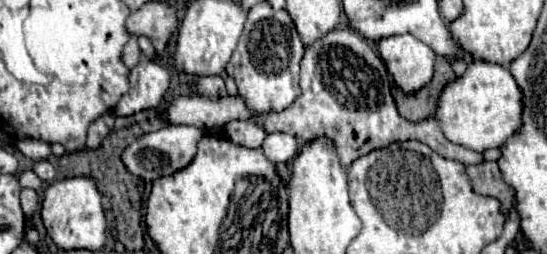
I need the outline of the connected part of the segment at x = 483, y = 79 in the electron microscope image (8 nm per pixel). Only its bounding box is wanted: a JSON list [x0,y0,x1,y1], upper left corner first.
[435,61,523,151]

